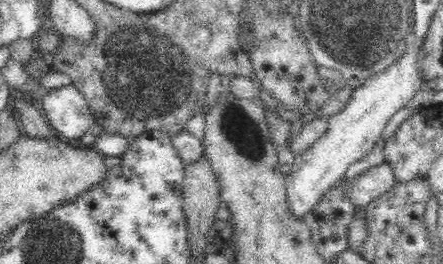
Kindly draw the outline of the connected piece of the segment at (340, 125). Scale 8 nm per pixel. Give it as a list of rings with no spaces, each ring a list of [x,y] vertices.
[[[420,48],[407,52],[390,68],[367,78],[358,89],[352,89],[344,108],[330,116],[325,134],[311,148],[295,154],[294,165],[286,176],[285,186],[288,208],[297,218],[302,218],[303,214],[324,200],[324,195],[345,176],[349,166],[363,160],[373,150],[389,119],[407,106],[419,90],[425,88],[426,83],[419,70],[419,54]]]

